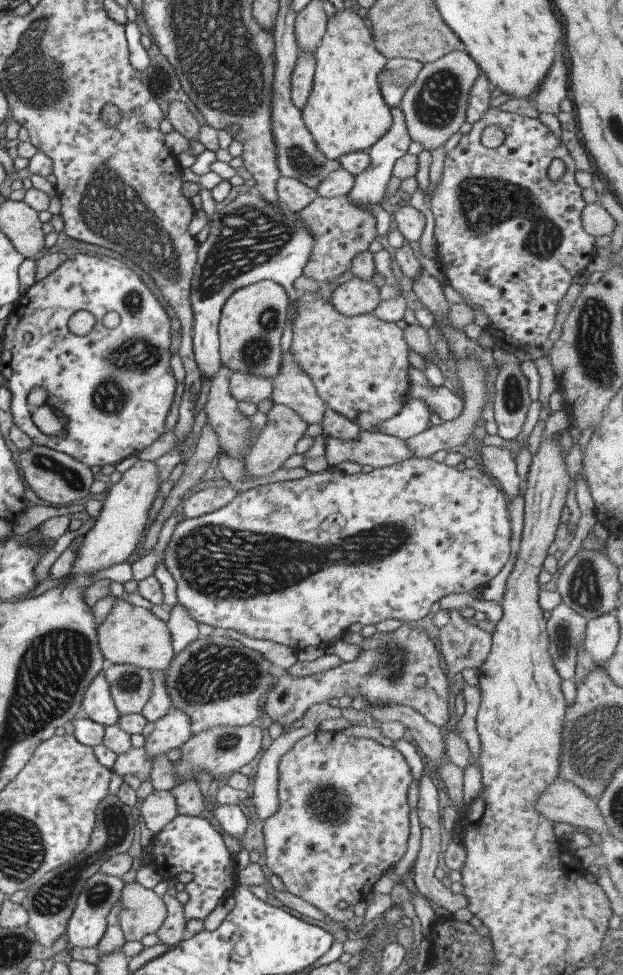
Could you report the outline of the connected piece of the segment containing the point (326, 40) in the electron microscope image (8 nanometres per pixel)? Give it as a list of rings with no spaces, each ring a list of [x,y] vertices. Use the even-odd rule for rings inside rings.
[[[342,9],[326,18],[325,32],[314,50],[313,84],[305,106],[300,110],[303,126],[309,131],[309,136],[313,138],[321,156],[325,156],[327,160],[339,160],[347,152],[369,150],[379,137],[385,136],[385,131],[391,128],[390,107],[385,104],[378,85],[378,75],[387,60],[373,46],[372,34],[359,17],[351,10]]]

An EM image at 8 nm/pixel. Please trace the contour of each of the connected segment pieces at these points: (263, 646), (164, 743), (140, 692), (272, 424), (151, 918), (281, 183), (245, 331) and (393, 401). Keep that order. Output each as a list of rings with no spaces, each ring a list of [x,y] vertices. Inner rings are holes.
[[[225,630],[227,637],[238,640],[247,648],[259,652],[265,660],[269,660],[278,670],[283,672],[296,662],[297,652],[294,652],[289,646],[278,644],[269,640],[255,640],[248,638],[233,630]]]
[[[169,707],[167,714],[153,723],[153,730],[144,737],[142,746],[143,756],[152,762],[152,759],[167,753],[171,749],[179,748],[189,740],[189,718],[185,712]]]
[[[106,664],[101,674],[107,681],[109,694],[119,715],[139,714],[145,706],[145,702],[151,696],[151,671],[130,664]]]
[[[274,403],[269,411],[265,413],[265,424],[257,434],[257,440],[253,442],[251,450],[243,458],[244,476],[246,478],[256,478],[269,476],[283,465],[284,461],[292,454],[295,454],[295,444],[303,436],[307,424],[297,416],[291,408]]]
[[[137,882],[123,883],[119,897],[118,925],[125,941],[139,941],[145,934],[157,932],[165,920],[166,908],[163,901],[151,891]]]
[[[280,176],[275,183],[275,192],[278,202],[287,210],[298,212],[303,210],[307,204],[311,204],[317,196],[314,189],[307,188],[303,182],[297,179]]]
[[[272,280],[239,288],[225,300],[217,325],[221,365],[227,370],[274,379],[279,372],[281,331],[288,303],[283,287]]]
[[[300,292],[297,297],[297,314],[291,328],[289,352],[297,366],[309,376],[317,394],[329,408],[345,416],[363,432],[377,432],[379,424],[395,416],[407,399],[408,347],[403,331],[395,323],[383,322],[373,316],[341,316],[330,302],[317,296],[316,292]]]

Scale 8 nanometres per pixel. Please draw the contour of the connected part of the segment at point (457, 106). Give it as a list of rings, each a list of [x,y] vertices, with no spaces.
[[[463,48],[453,50],[432,63],[425,63],[421,68],[423,70],[417,72],[419,76],[415,76],[413,84],[401,97],[399,108],[403,112],[409,138],[419,142],[425,152],[432,152],[458,134],[459,127],[465,122],[469,90],[473,82],[483,75],[481,68]]]

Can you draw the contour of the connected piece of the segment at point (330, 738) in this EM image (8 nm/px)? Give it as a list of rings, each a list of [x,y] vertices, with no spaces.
[[[315,731],[311,735],[303,735],[291,746],[291,750],[287,754],[283,754],[277,762],[277,812],[273,812],[267,820],[263,820],[261,834],[263,836],[263,856],[265,856],[265,864],[270,874],[275,874],[283,887],[288,893],[297,898],[301,898],[303,902],[308,902],[322,912],[329,922],[333,924],[343,925],[347,920],[353,918],[350,908],[339,910],[339,902],[346,902],[348,905],[355,904],[364,900],[368,894],[372,892],[373,883],[379,880],[379,877],[396,864],[405,854],[407,846],[407,836],[409,836],[409,811],[407,805],[407,788],[411,784],[411,769],[405,758],[395,747],[382,746],[379,742],[371,738],[363,738],[353,736],[345,736],[345,732],[323,732]]]

